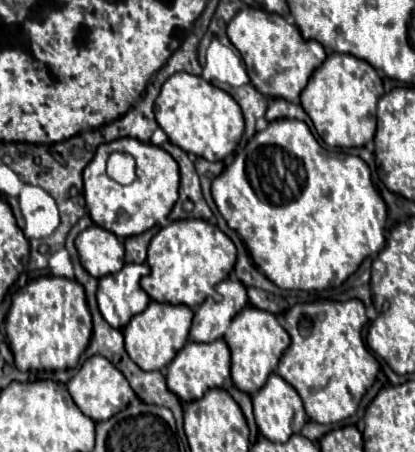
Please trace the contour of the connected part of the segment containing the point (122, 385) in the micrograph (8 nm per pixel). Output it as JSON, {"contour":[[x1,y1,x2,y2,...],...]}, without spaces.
{"contour":[[92,356,92,358,88,358,82,364,82,368,78,370,78,374,66,384,66,388,68,388,70,396,74,398,76,406,88,418,92,418,94,422,102,422,102,420,112,418,114,414,118,414,120,410,124,410,136,398,136,394,132,392,128,380,124,378,124,374,120,374,120,370,110,360,106,360,104,356]]}

